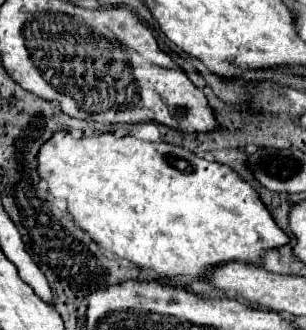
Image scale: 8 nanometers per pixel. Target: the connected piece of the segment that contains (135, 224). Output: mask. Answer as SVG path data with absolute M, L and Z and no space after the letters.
M62 130L40 148L38 172L48 182L50 194L68 202L72 218L80 222L80 228L100 242L102 248L138 268L156 272L160 278L190 278L202 282L208 280L216 266L234 260L260 264L266 250L290 242L262 204L258 192L232 168L198 158L168 142L146 142L134 136L116 138L110 132L76 140L70 132Z

